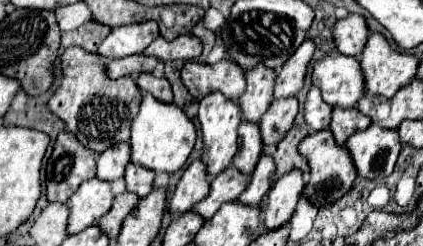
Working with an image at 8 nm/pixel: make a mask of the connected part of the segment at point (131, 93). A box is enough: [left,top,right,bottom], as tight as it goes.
[47,47,143,155]

